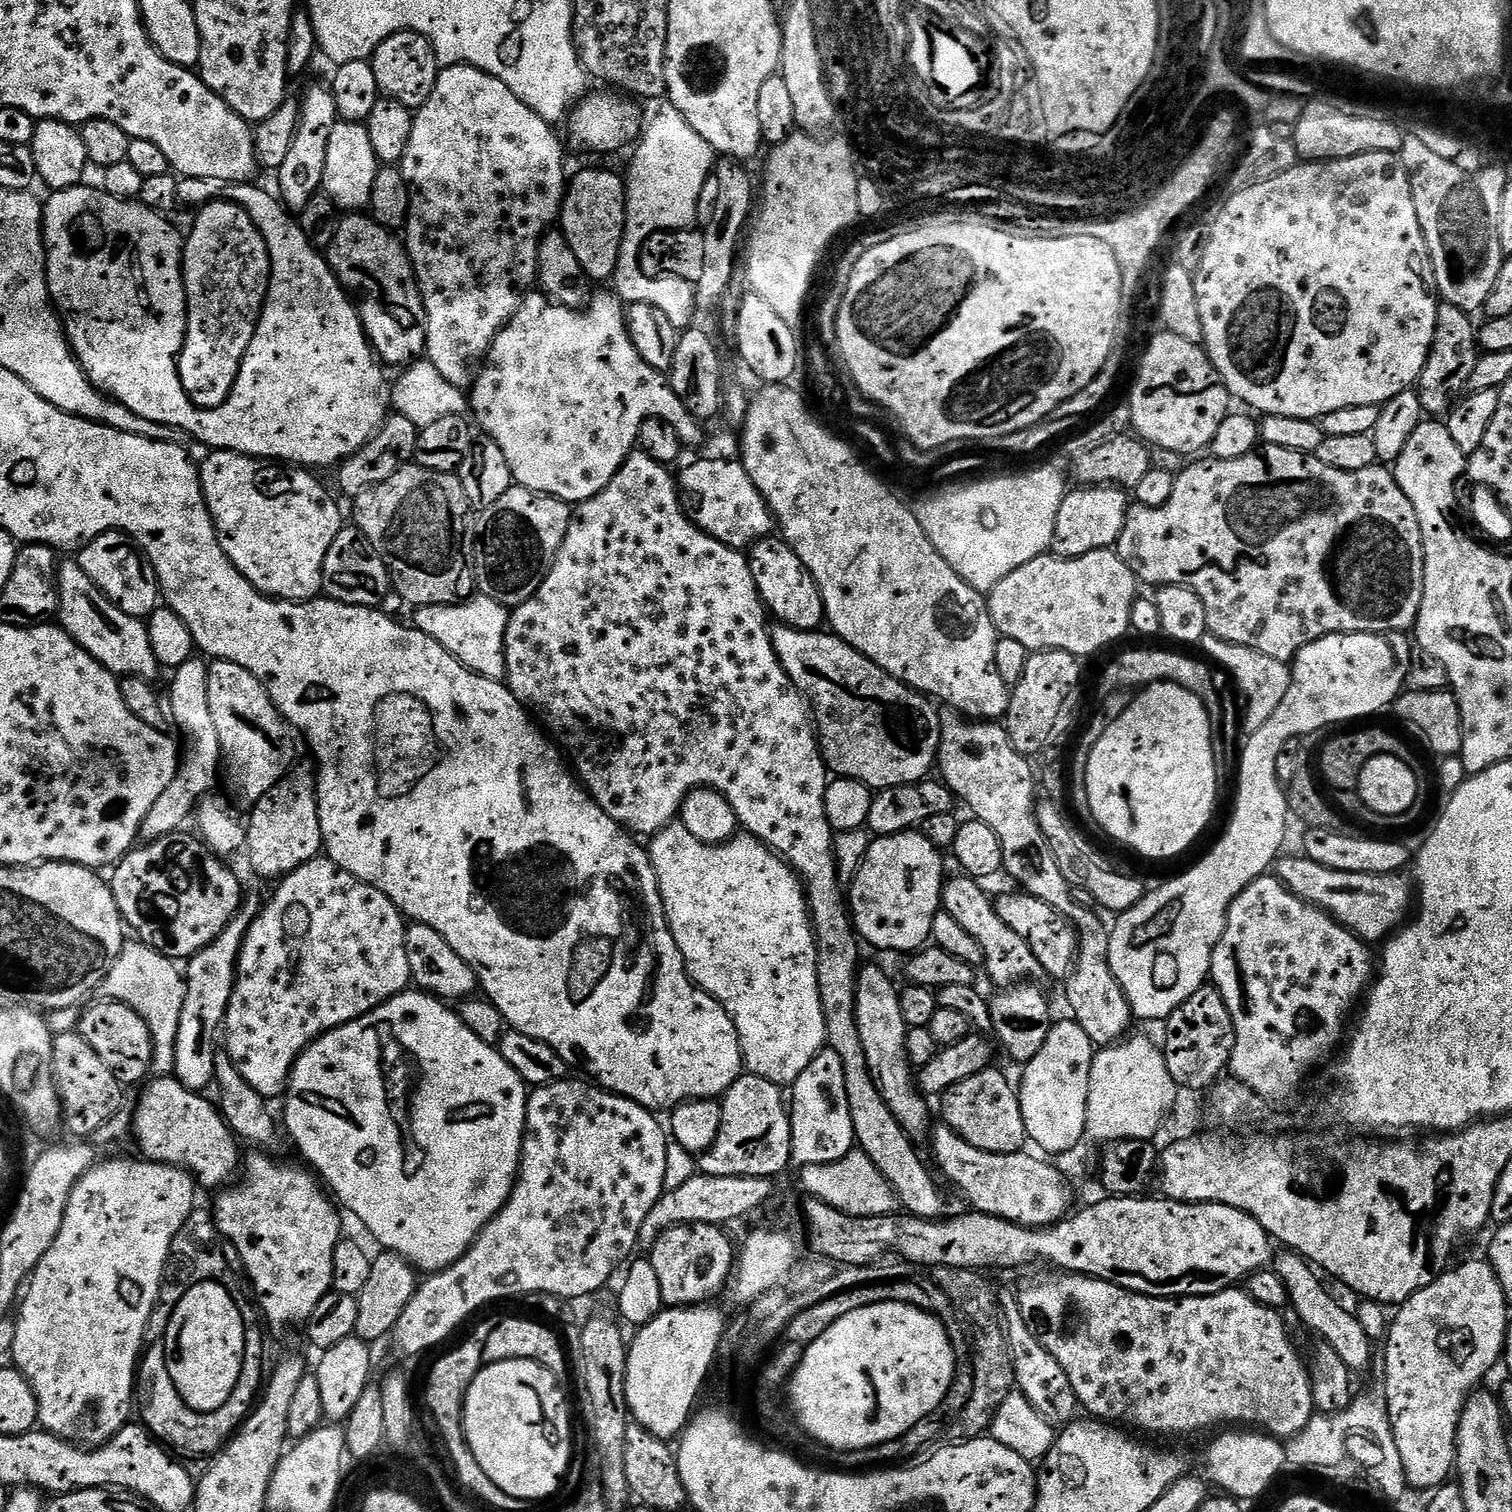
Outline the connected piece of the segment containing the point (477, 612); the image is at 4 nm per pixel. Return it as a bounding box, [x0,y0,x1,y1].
[414,594,509,680]

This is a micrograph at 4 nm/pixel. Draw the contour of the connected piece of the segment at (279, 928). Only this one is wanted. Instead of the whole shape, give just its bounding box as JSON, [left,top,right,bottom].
[222,858,412,1098]

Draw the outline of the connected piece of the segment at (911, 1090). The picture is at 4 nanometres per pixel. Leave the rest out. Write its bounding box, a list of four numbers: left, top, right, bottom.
[856,963,933,1142]

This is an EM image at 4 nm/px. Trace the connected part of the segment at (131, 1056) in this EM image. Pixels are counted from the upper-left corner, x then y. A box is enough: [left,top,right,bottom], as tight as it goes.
[78,1000,154,1085]

